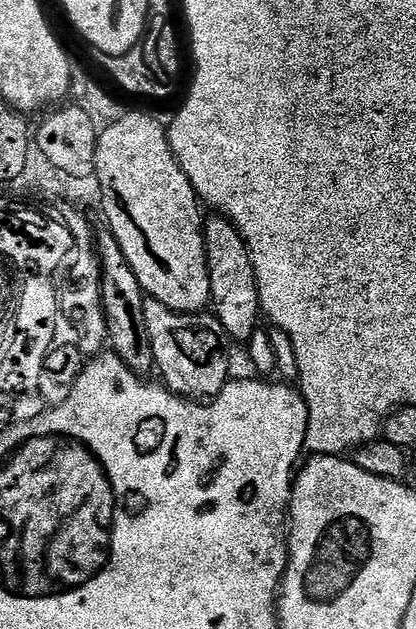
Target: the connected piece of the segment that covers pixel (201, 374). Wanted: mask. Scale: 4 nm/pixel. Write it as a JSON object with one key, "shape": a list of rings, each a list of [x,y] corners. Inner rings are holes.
{"shape":[[[147,299],[144,306],[144,319],[148,321],[148,336],[152,342],[152,352],[157,375],[161,383],[171,392],[191,402],[209,402],[220,394],[220,390],[231,379],[230,360],[226,357],[228,337],[224,326],[220,326],[217,316],[201,312],[173,312],[164,302]]]}

